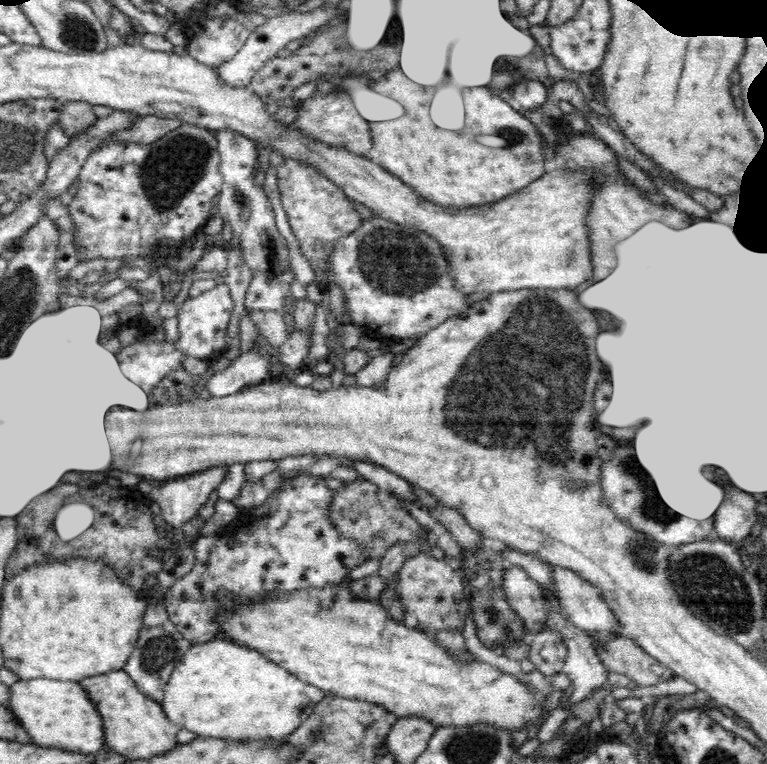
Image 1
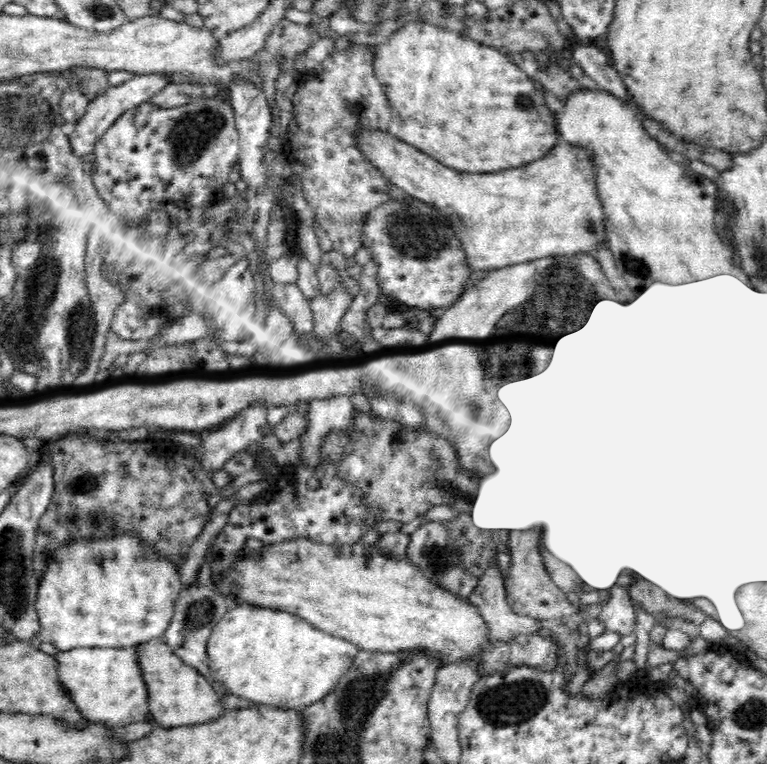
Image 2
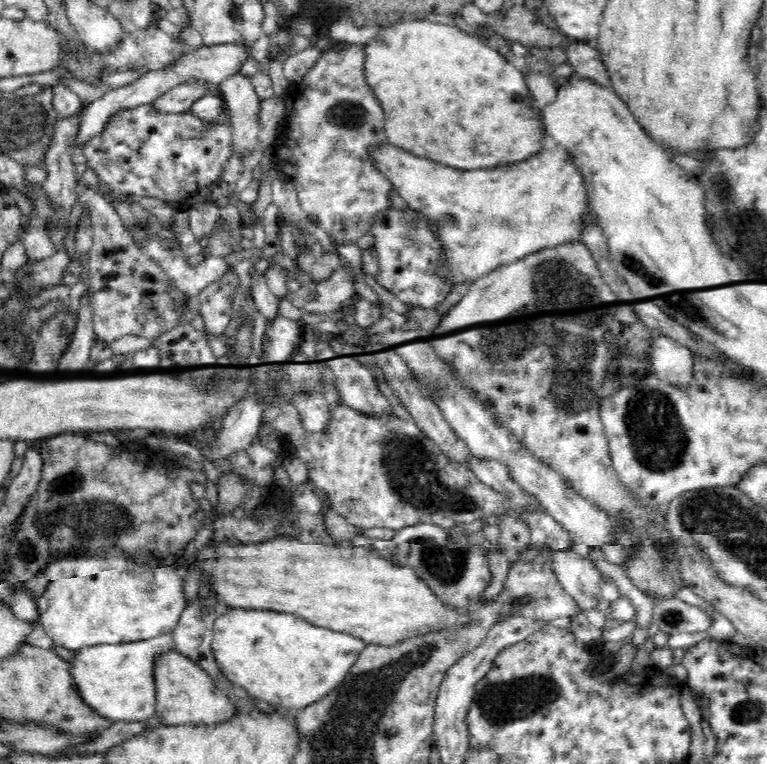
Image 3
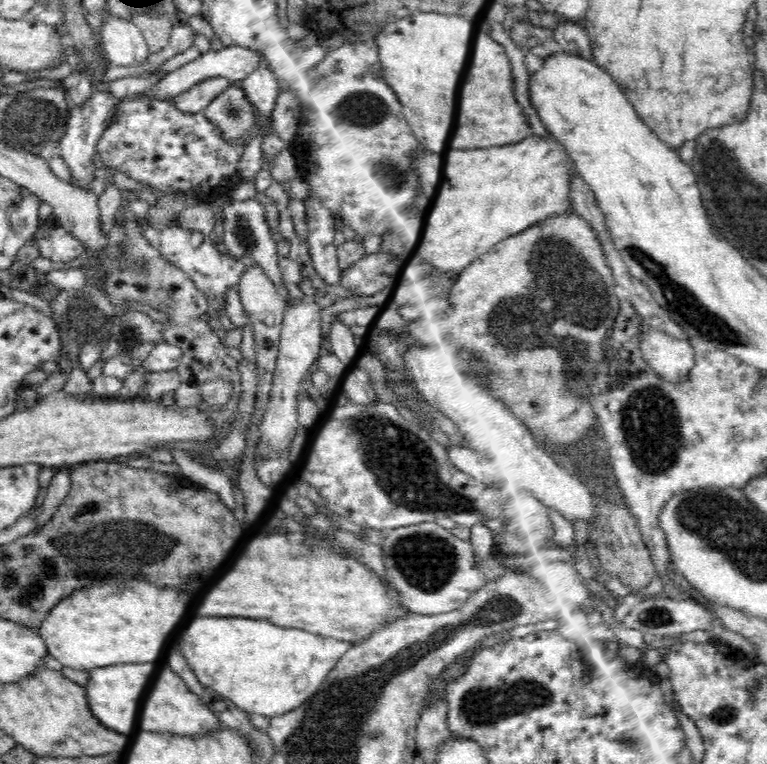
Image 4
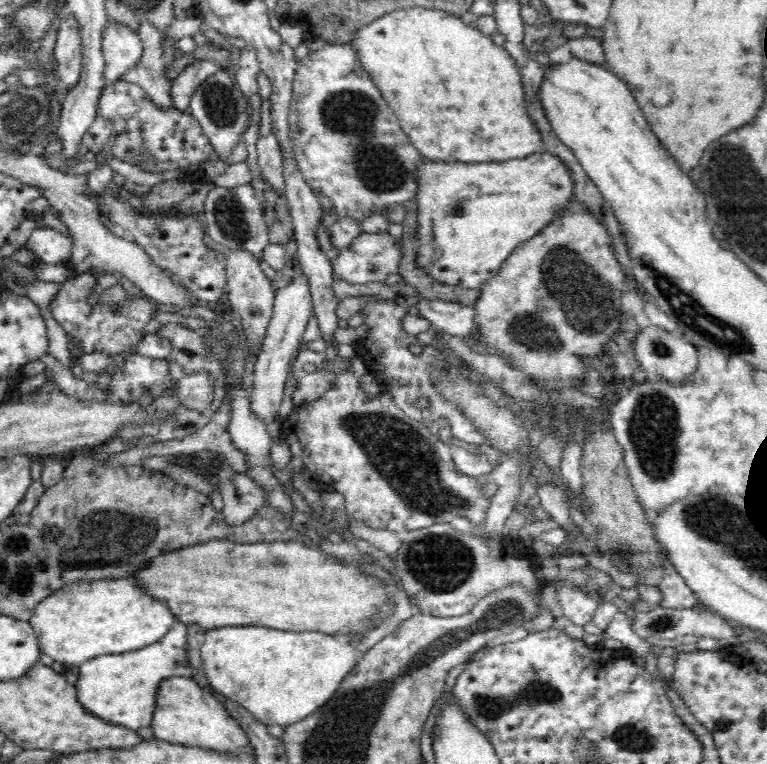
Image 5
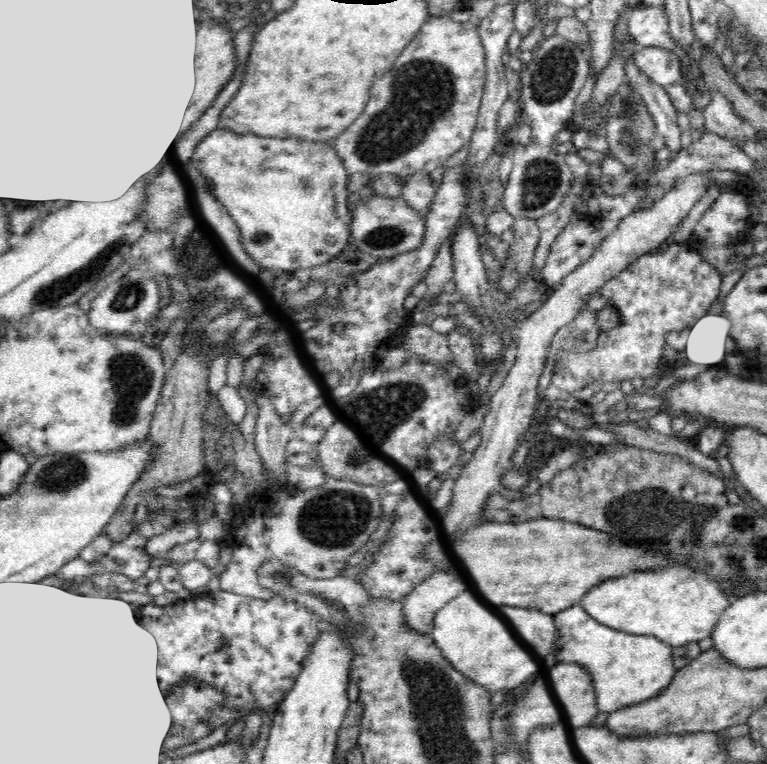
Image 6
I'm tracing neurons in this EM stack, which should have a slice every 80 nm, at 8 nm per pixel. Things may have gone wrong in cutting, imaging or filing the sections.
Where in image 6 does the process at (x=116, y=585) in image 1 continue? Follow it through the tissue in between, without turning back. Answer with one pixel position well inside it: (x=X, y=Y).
(x=679, y=605)

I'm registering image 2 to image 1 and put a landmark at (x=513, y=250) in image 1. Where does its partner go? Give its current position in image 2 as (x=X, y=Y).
(x=534, y=220)

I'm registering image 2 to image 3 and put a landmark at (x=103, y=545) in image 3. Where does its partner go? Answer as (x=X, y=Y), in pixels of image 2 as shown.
(x=118, y=547)

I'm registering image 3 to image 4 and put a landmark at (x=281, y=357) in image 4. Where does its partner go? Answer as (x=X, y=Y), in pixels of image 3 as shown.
(x=258, y=356)

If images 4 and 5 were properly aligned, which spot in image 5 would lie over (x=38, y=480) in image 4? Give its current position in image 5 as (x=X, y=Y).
(x=26, y=471)

